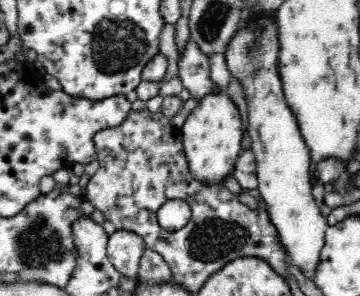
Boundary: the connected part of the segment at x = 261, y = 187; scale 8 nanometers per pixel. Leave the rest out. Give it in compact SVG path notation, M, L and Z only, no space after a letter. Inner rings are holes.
M244 18L240 22L240 30L230 42L228 50L224 52L228 70L231 78L236 78L242 84L242 90L248 103L248 130L251 138L251 149L255 154L255 163L257 166L257 188L264 201L264 208L271 216L273 223L279 226L283 247L288 251L293 264L297 266L304 275L309 274L312 277L314 268L320 262L320 251L324 246L324 236L328 228L326 218L321 214L319 206L316 204L311 190L315 183L312 178L312 164L309 160L309 152L301 139L296 118L285 103L281 82L277 73L277 52L278 37L277 23L272 20L272 26L266 28L264 32L255 32L253 28L247 28Z

